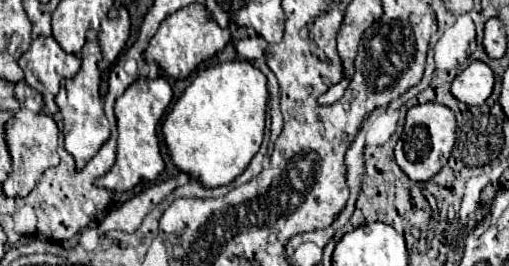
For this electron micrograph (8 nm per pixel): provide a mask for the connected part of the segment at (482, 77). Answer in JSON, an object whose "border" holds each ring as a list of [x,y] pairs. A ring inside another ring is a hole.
{"border":[[[473,61],[453,79],[453,97],[465,105],[483,105],[493,89],[493,71],[481,63]]]}

